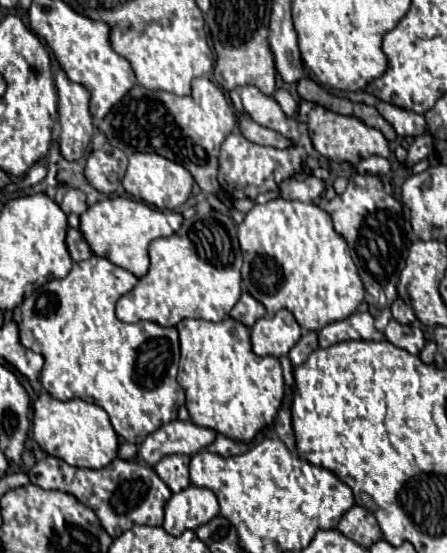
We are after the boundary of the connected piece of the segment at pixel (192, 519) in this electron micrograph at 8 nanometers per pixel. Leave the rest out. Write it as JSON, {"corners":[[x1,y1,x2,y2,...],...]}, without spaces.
{"corners":[[189,485,169,499,165,505,163,529,171,535,181,535,185,529,197,529,219,515,219,503,213,491]]}

